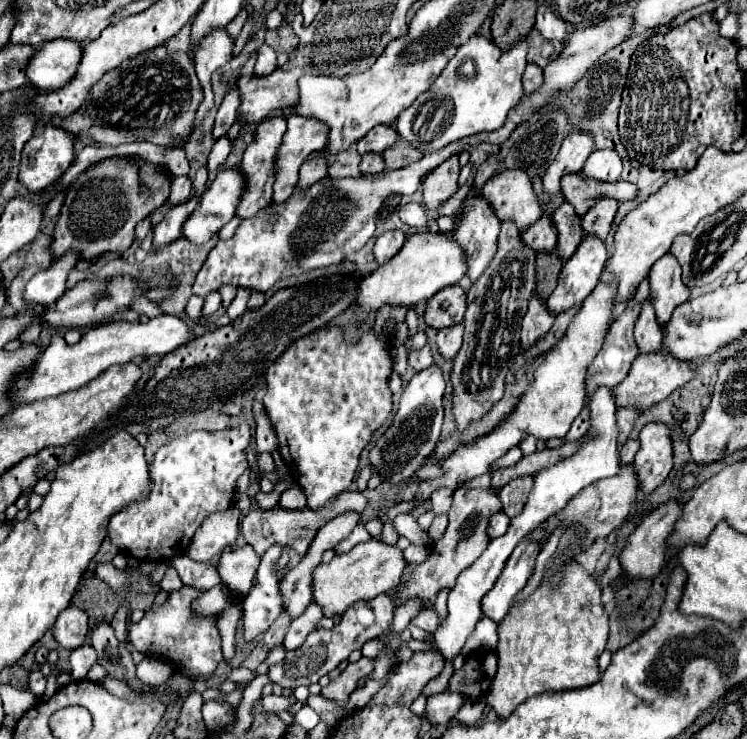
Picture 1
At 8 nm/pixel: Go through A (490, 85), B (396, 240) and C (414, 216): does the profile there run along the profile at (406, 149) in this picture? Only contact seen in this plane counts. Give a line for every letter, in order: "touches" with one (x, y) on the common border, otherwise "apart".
A: touches (413, 145)
B: apart
C: apart

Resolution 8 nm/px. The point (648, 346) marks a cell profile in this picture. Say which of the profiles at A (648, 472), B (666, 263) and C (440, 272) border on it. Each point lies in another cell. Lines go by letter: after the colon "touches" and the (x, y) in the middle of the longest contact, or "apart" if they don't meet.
A: apart
B: touches (655, 312)
C: apart

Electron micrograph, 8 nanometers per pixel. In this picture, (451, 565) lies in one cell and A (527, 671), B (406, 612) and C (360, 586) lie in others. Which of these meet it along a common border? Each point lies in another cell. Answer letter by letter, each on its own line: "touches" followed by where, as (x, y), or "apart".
A: apart
B: touches (412, 597)
C: touches (402, 579)

